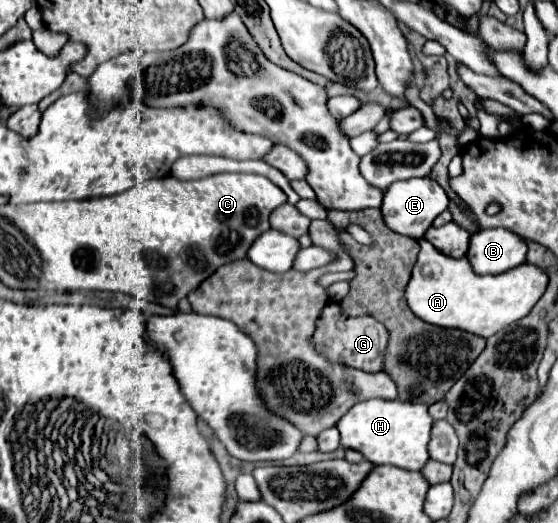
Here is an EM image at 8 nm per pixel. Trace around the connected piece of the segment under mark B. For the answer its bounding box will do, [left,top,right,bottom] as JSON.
[468,229,528,275]

